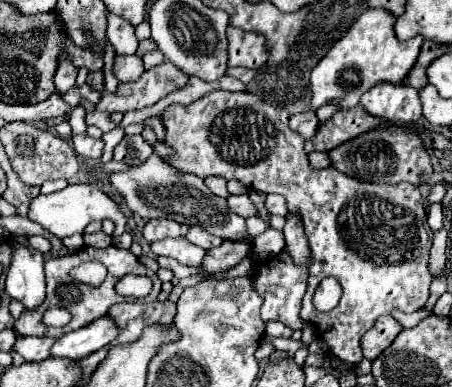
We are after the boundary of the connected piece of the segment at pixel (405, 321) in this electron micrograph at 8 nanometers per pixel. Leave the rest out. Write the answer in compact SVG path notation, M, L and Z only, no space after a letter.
M423 308L417 310L417 312L411 312L411 314L405 314L405 312L401 312L401 310L391 310L391 316L393 316L403 328L411 328L411 326L415 326L415 324L421 322L427 314L429 314L429 312L425 312Z

